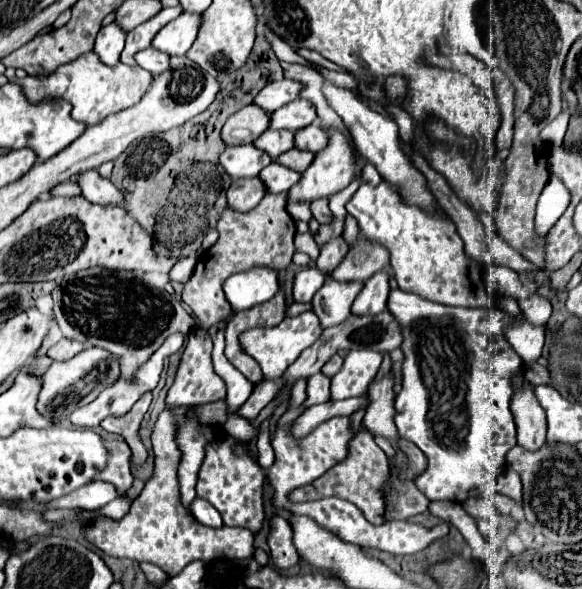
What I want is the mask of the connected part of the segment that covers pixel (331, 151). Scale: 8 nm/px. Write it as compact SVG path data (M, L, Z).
M324 127L324 131L328 135L328 145L314 155L312 165L302 173L300 181L288 191L288 201L308 201L310 203L320 197L330 197L330 195L342 191L344 187L348 187L352 183L352 179L356 179L358 163L356 163L354 147L350 145L350 139L332 127Z

